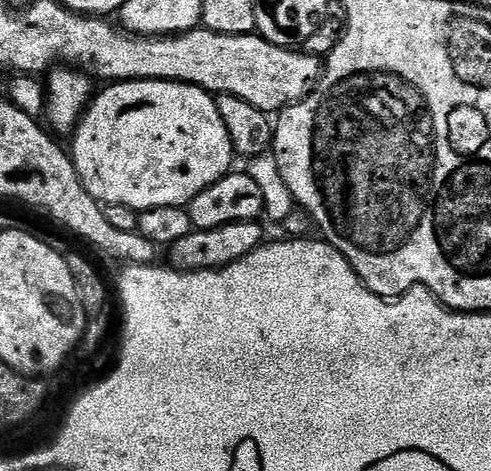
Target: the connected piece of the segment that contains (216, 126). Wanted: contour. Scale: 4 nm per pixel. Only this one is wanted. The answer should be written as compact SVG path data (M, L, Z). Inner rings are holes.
M127 79L110 82L106 87L106 91L96 92L81 116L71 146L79 177L98 203L123 205L138 213L156 207L188 208L199 193L230 174L235 152L227 125L219 117L217 100L210 92L193 83L172 83L170 79Z

